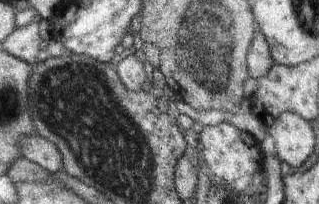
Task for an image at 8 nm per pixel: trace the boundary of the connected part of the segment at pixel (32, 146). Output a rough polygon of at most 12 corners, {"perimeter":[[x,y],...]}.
{"perimeter":[[22,137],[21,155],[50,173],[64,170],[53,142]]}

